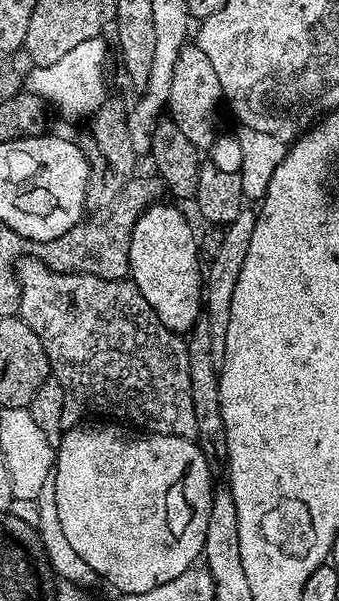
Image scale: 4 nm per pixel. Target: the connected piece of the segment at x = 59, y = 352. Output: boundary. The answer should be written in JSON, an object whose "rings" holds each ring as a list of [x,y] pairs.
{"rings":[[[37,258],[19,259],[16,268],[19,273],[26,272],[26,277],[20,280],[17,315],[36,330],[36,338],[40,338],[44,346],[53,379],[58,380],[64,390],[63,429],[79,427],[85,416],[115,416],[118,420],[131,420],[138,427],[135,429],[150,434],[179,436],[185,440],[197,437],[192,378],[188,378],[188,354],[183,337],[170,332],[168,326],[160,322],[156,310],[148,306],[133,280],[111,280],[96,276],[90,270],[55,272]]]}

